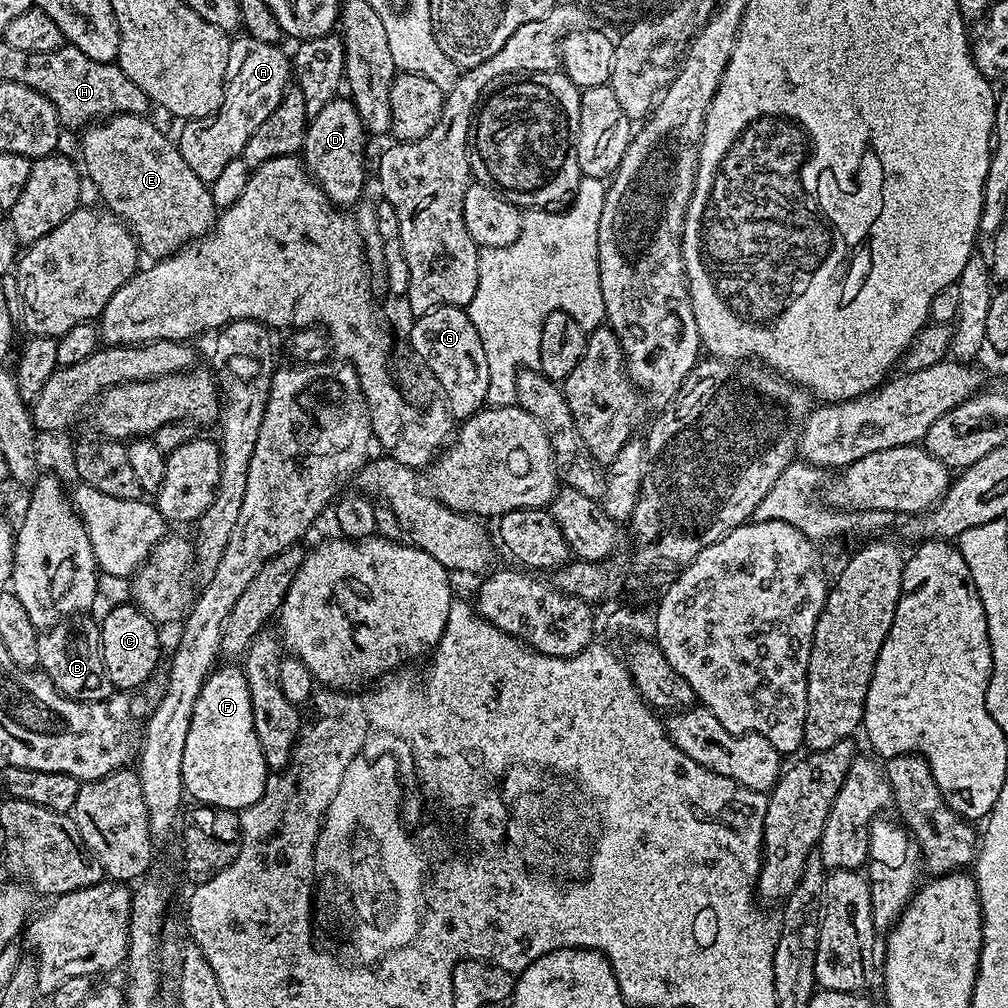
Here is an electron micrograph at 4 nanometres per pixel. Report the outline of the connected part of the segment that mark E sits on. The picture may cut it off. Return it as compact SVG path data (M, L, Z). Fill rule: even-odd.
M121 112L101 120L85 129L80 140L80 156L83 171L92 179L96 192L101 196L103 207L114 213L123 224L132 231L132 237L145 257L163 258L171 256L185 244L199 240L212 231L216 223L218 209L211 197L209 185L182 158L177 141L172 140L156 124L148 121L144 114Z

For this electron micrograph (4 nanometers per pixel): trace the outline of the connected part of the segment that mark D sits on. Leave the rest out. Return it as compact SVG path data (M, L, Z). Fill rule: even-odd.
M348 98L331 100L308 121L302 163L333 205L355 205L361 199L359 196L364 192L364 139L364 122L356 105Z

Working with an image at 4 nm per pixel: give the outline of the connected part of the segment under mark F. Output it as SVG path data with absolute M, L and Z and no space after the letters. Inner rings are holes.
M217 667L208 676L207 682L194 702L194 714L190 718L190 731L186 734L186 750L182 753L182 782L184 791L196 799L197 805L208 804L211 808L243 810L262 798L270 769L262 754L258 734L254 730L254 714L250 702L250 690L244 677L243 667Z

